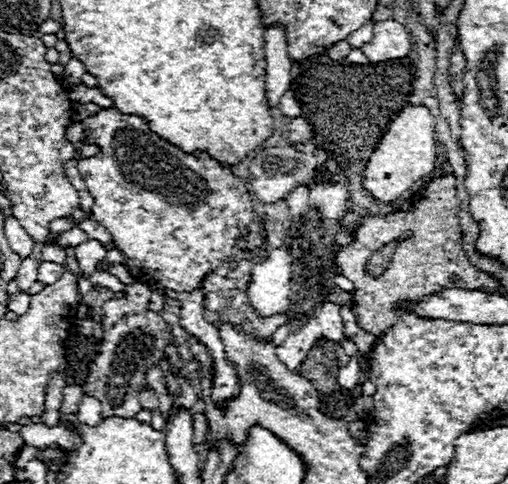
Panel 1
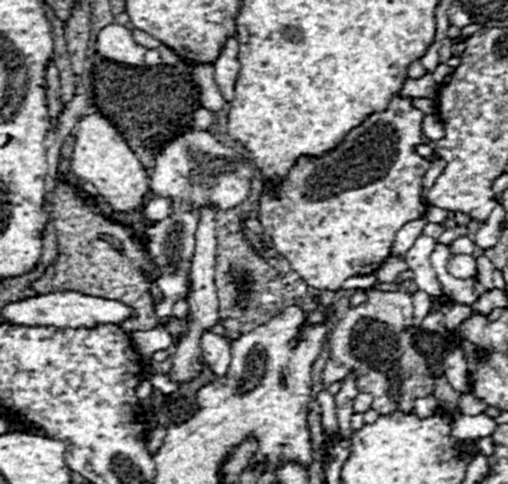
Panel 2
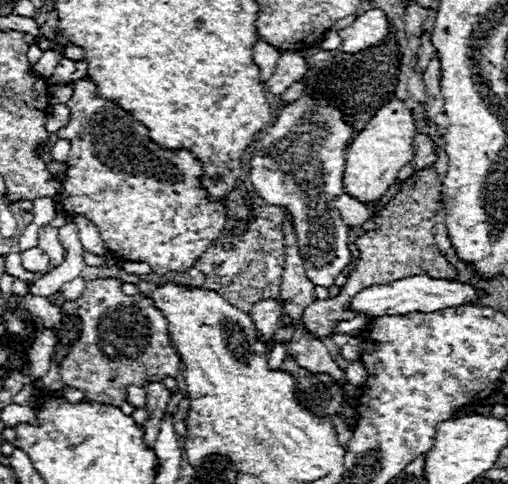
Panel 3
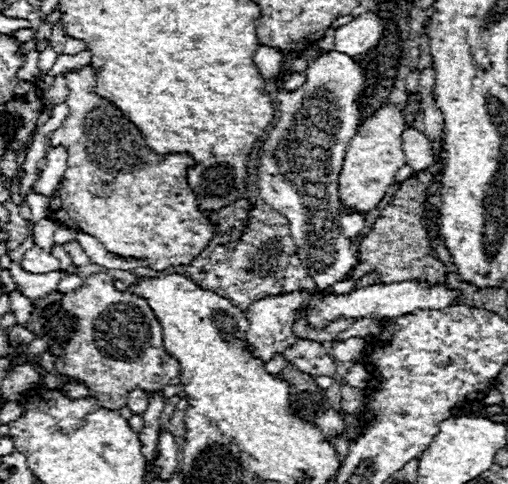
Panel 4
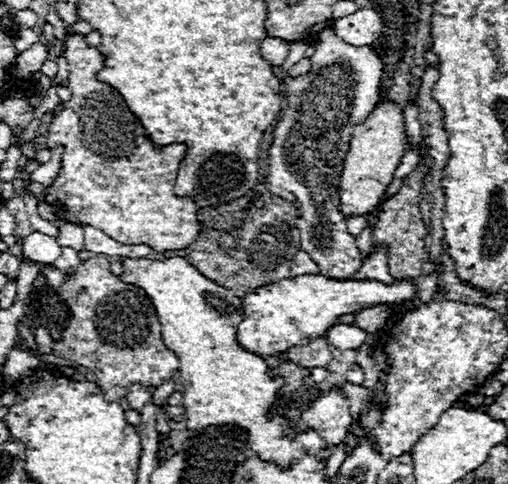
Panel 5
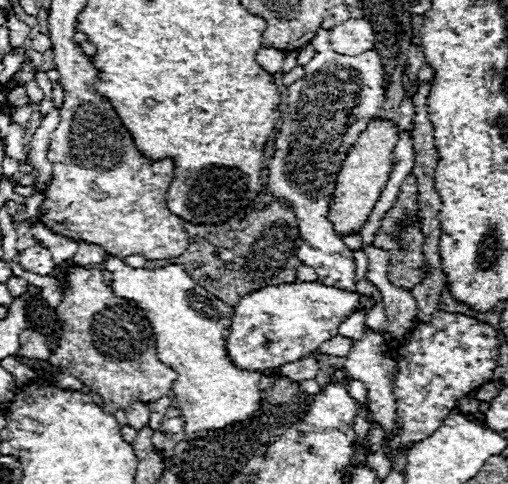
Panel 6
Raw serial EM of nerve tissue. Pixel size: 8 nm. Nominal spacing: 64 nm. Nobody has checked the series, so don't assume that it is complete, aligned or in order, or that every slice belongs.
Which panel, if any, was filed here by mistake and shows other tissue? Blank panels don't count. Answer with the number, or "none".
none

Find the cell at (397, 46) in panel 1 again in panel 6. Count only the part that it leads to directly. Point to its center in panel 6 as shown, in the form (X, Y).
(356, 37)

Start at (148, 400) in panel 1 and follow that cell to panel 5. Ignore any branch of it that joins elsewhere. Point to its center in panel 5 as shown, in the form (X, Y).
(138, 396)

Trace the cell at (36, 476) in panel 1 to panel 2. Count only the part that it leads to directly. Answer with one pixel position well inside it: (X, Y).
(478, 469)

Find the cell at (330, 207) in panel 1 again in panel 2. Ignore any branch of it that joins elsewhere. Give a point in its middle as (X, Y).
(158, 209)

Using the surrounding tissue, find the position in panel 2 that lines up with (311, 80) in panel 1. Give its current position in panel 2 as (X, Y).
(192, 80)

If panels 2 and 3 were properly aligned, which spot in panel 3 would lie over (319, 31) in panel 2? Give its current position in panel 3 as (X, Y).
(171, 19)

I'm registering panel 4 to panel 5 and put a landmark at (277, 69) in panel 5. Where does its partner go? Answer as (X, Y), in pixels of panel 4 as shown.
(272, 79)

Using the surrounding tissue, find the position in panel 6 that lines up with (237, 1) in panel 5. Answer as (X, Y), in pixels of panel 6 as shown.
(231, 12)

